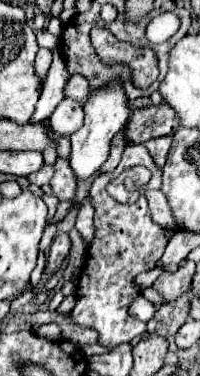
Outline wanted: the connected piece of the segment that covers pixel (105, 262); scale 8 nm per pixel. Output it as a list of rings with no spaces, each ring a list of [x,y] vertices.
[[[128,145],[128,147],[124,149],[124,153],[122,153],[120,165],[118,165],[112,173],[108,173],[108,175],[98,175],[98,177],[92,181],[92,185],[90,185],[92,205],[96,207],[96,211],[94,211],[94,239],[92,239],[92,243],[90,243],[88,249],[86,249],[84,265],[82,265],[82,269],[80,269],[80,277],[78,277],[78,283],[76,283],[76,295],[78,295],[76,299],[78,299],[78,301],[76,301],[76,305],[74,305],[72,313],[70,313],[70,317],[72,317],[76,323],[94,327],[94,329],[100,333],[100,345],[110,347],[110,349],[114,349],[114,347],[120,345],[120,343],[128,343],[128,341],[132,341],[134,337],[138,337],[140,333],[146,331],[146,323],[142,323],[142,321],[130,317],[130,313],[128,313],[130,303],[142,293],[142,289],[136,285],[134,279],[136,279],[136,275],[146,273],[146,271],[152,271],[152,269],[158,265],[158,261],[160,261],[160,257],[162,257],[162,253],[164,253],[164,249],[166,249],[166,243],[168,243],[166,229],[160,229],[160,225],[154,225],[154,221],[150,219],[150,209],[148,209],[146,197],[140,197],[136,203],[120,203],[120,201],[116,201],[114,197],[110,197],[108,191],[106,191],[106,185],[108,185],[114,177],[118,177],[124,169],[136,167],[136,165],[148,167],[148,169],[152,171],[150,189],[160,189],[160,185],[162,185],[162,171],[154,165],[154,161],[152,161],[152,157],[150,157],[150,153],[148,153],[148,149],[146,149],[144,145]]]

